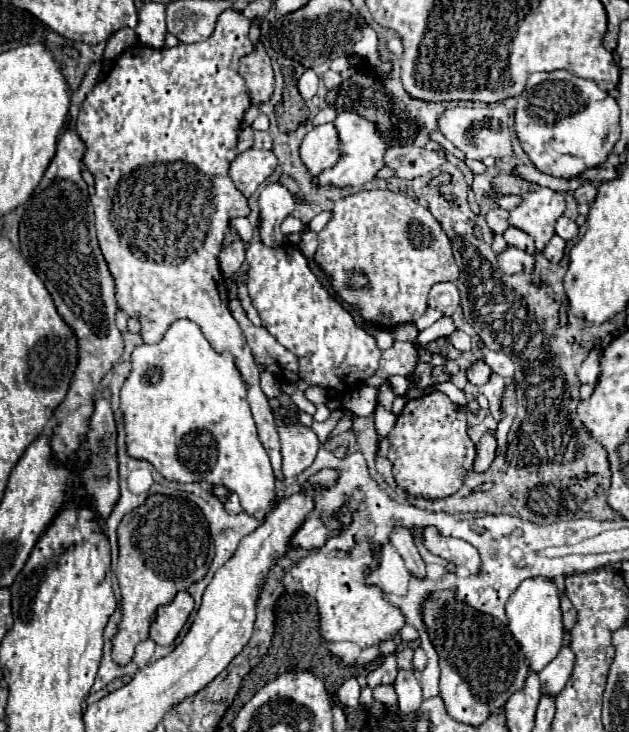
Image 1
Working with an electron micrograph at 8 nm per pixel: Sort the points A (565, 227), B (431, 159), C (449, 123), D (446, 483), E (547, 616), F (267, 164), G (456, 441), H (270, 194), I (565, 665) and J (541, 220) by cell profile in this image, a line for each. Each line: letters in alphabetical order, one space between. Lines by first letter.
A
B
C
D G
E
F
H
I
J

